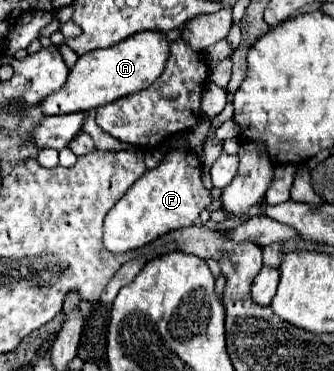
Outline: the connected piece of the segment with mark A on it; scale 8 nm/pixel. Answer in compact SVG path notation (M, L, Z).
M137 33L135 37L127 37L127 41L115 45L115 49L95 49L95 53L87 53L77 59L75 67L69 71L65 85L59 91L47 95L39 103L39 109L45 115L79 113L147 89L163 73L163 67L167 63L167 49L169 41L163 33Z

